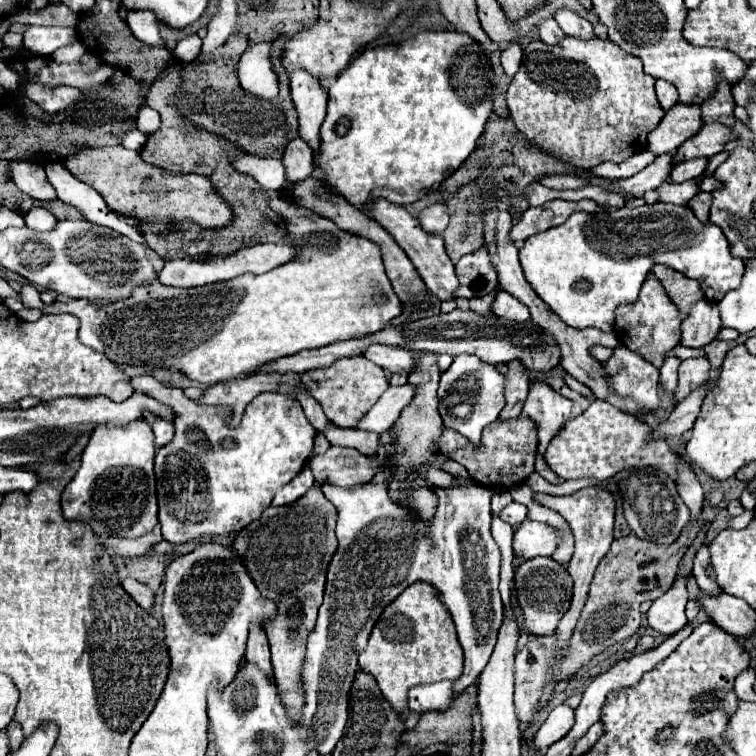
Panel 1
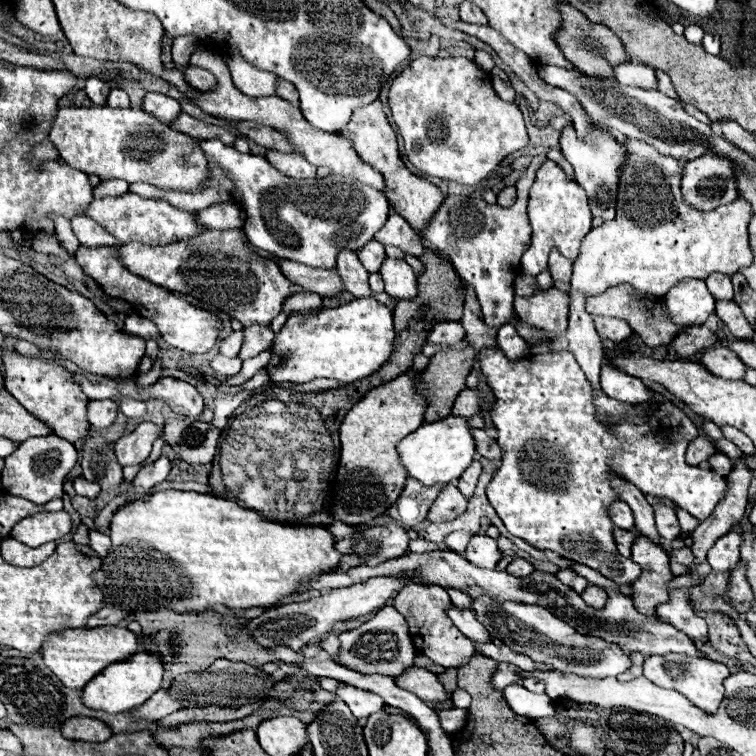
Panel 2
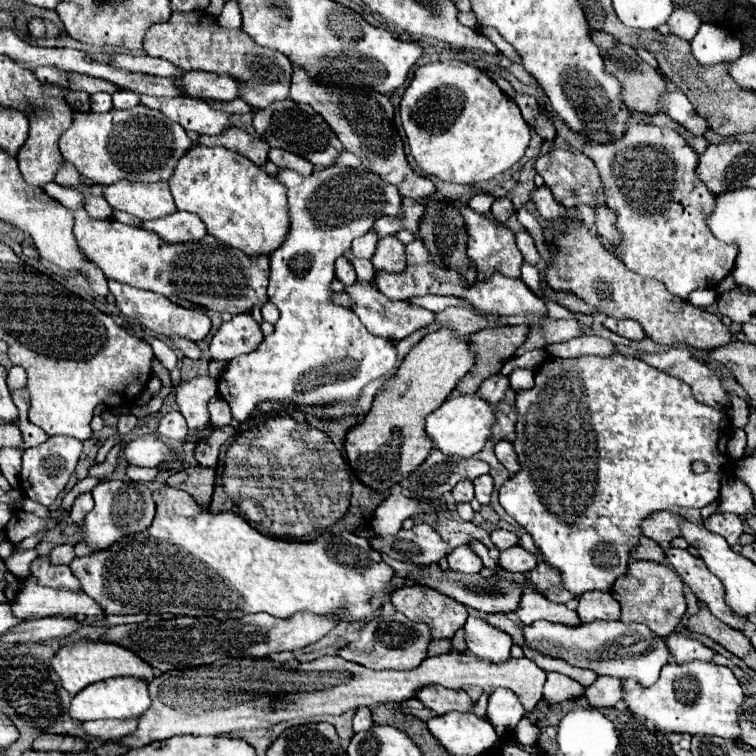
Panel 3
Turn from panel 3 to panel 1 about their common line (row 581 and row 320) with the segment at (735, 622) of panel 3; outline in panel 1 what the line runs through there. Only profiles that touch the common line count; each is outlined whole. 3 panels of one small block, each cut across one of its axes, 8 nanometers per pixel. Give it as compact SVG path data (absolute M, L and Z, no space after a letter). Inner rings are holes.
M698 300L696 304L692 304L690 314L680 326L682 330L680 344L688 348L702 348L716 338L720 328L722 326L720 326L720 314L716 304L708 300Z

